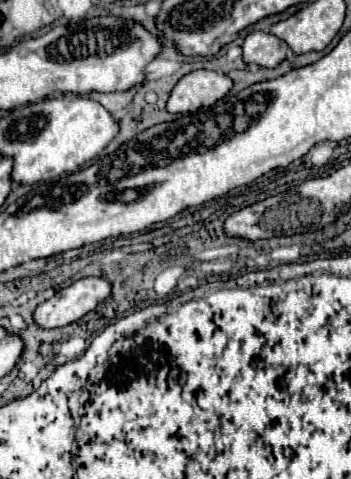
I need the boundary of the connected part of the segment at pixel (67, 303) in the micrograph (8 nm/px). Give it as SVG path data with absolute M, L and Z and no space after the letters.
M81 278L47 302L39 304L33 312L33 320L43 330L67 326L91 312L109 294L111 286L103 278Z

